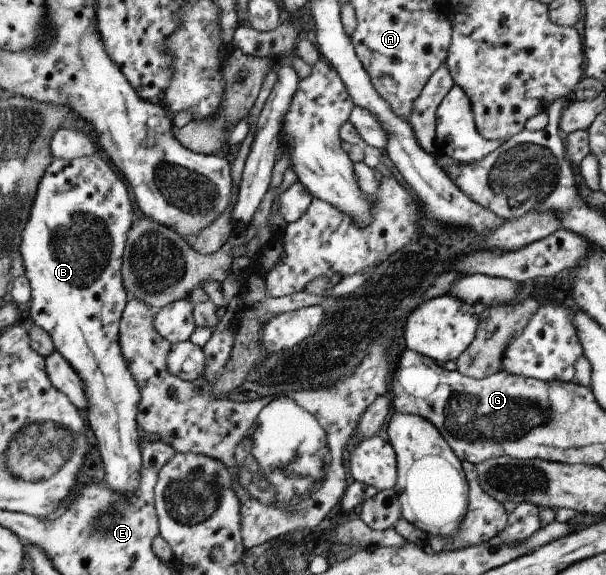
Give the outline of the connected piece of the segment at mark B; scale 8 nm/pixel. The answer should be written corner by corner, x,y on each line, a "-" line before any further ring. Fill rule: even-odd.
92,154
81,158
74,158
70,161
53,158
44,170
42,177
37,181
37,188
30,204
30,211
22,231
20,232
20,241
18,251
22,258
22,267
24,277
29,283
30,293
28,305
28,321
43,329
52,340
54,349
68,362
73,372
78,375
78,379
82,382
83,392
85,395
85,412
87,423
91,427
92,433
96,435
98,451
104,464
104,483
115,492
121,493
123,496
133,494
136,486
139,485
139,471
141,468
141,455
138,449
138,431
136,431
137,405
140,399
138,384
131,376
131,373
124,363
121,349
118,343
119,319
121,311
125,306
125,302
129,298
123,287
120,268
121,257
125,249
127,231
134,221
134,211
128,200
128,191
124,183
116,177
116,173
112,171
112,167
100,157
100,154

